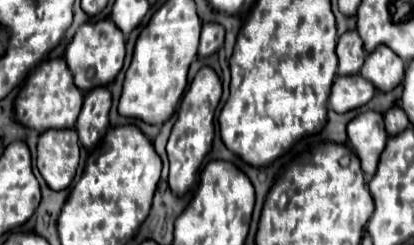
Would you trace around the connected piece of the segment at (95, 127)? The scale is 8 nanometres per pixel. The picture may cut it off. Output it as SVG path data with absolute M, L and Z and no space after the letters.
M93 88L83 102L79 120L77 120L77 134L79 142L85 148L95 146L109 126L109 108L111 108L111 92L107 88Z

